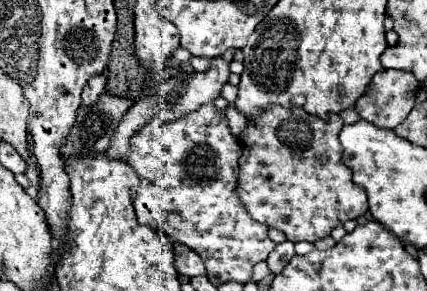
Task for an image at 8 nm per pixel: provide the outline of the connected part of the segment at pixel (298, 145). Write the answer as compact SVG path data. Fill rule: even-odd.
M270 106L258 118L248 118L246 128L238 134L242 156L236 186L246 212L268 228L284 232L290 242L326 238L336 226L364 216L368 212L366 192L354 186L350 170L342 162L338 142L342 126L338 114L330 114L330 120L324 122L302 108L282 106Z

